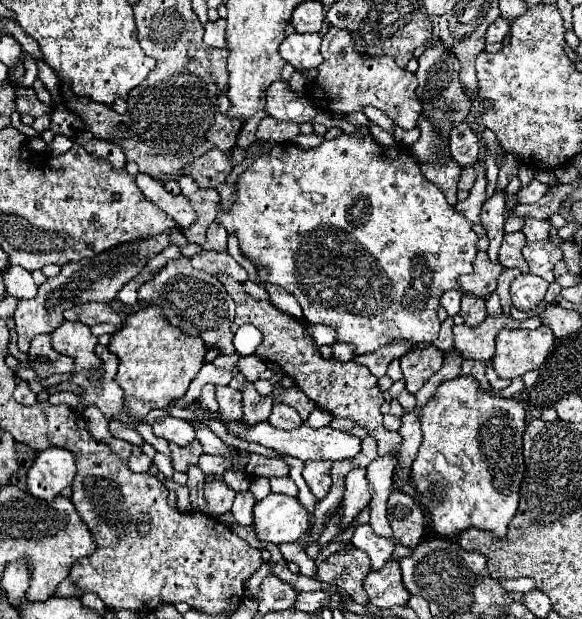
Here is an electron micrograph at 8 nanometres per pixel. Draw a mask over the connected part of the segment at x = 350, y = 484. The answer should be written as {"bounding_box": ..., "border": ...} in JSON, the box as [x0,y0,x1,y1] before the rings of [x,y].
{"bounding_box":[339,469,371,529],"border":[[[353,469],[345,479],[345,495],[339,513],[341,529],[349,527],[351,521],[359,515],[359,511],[369,505],[369,501],[371,501],[371,491],[367,485],[365,469]]]}

